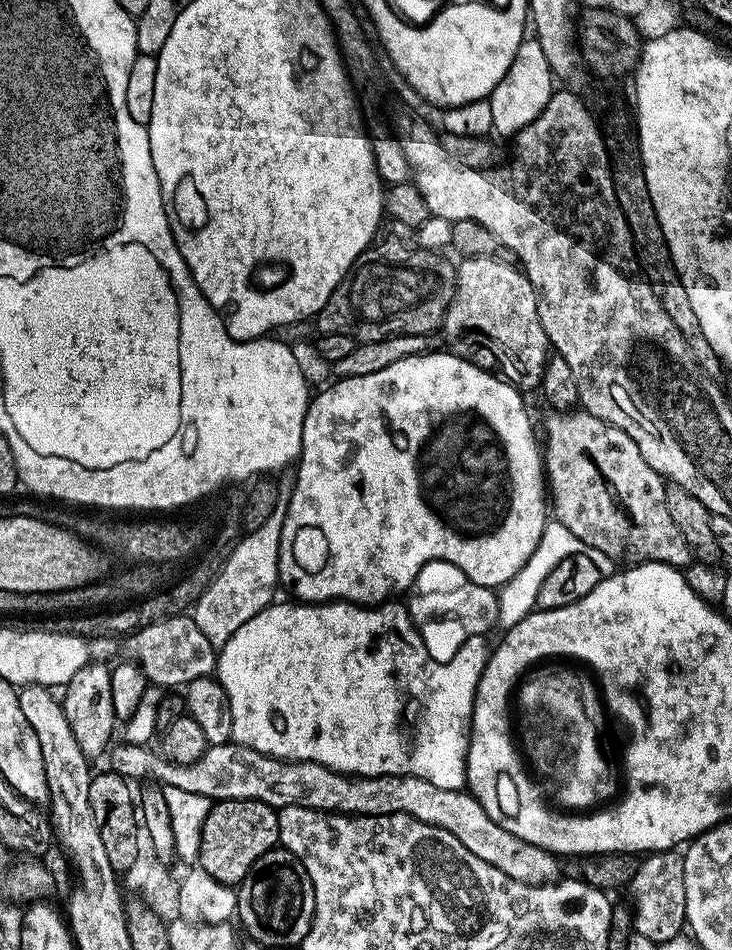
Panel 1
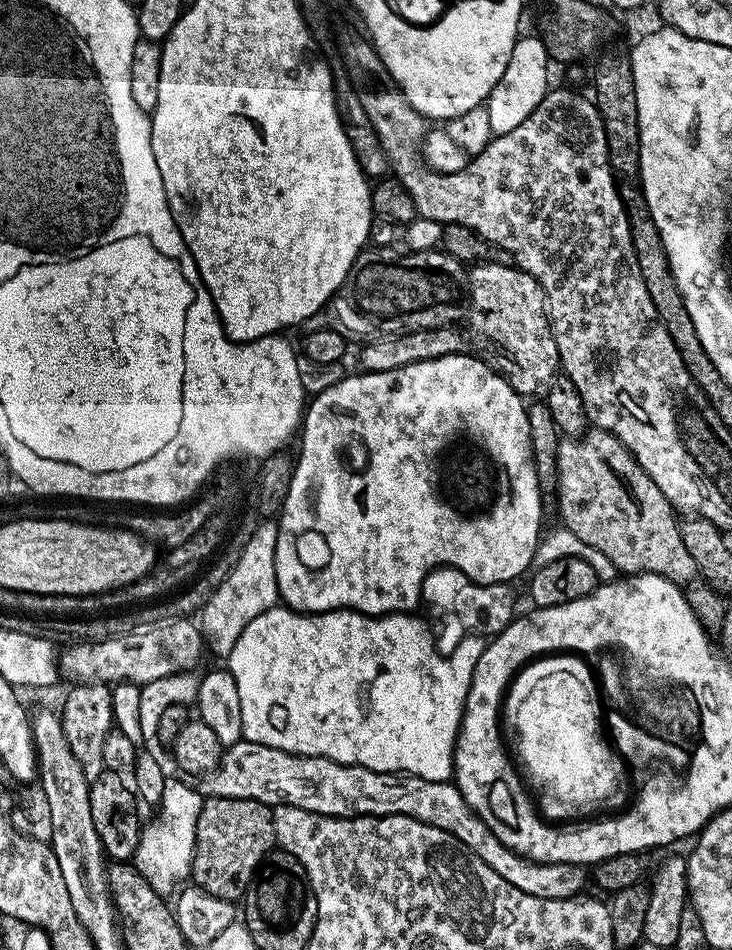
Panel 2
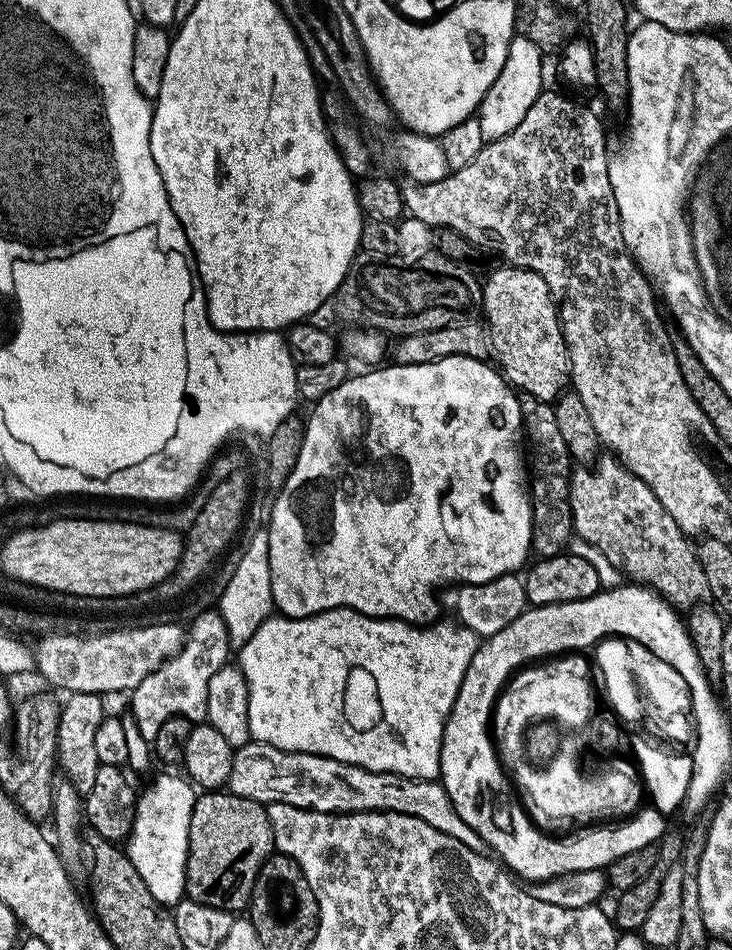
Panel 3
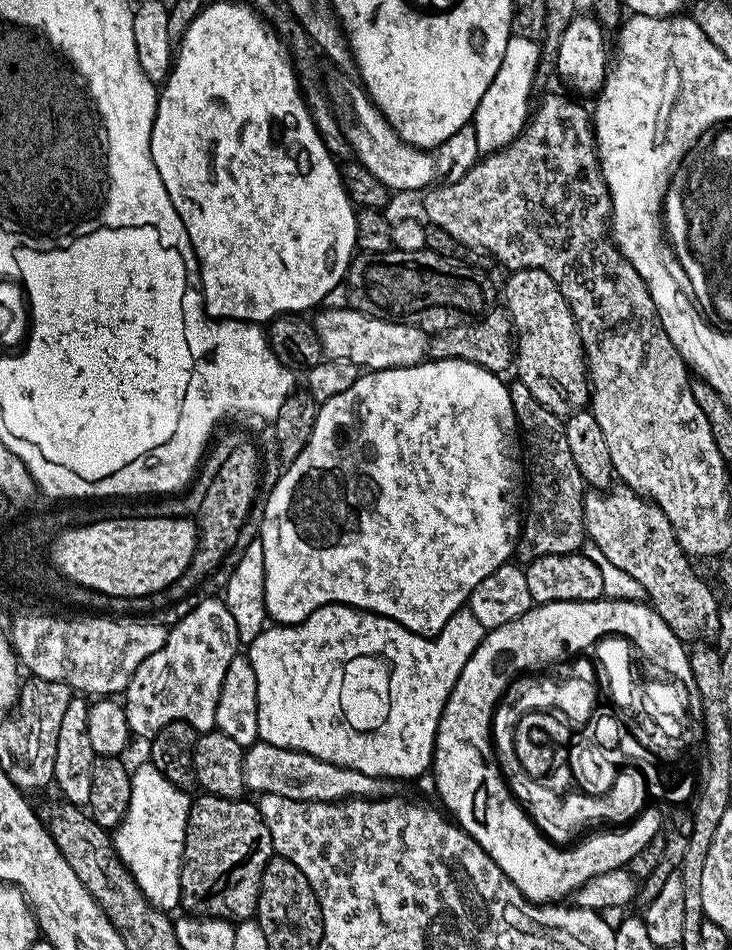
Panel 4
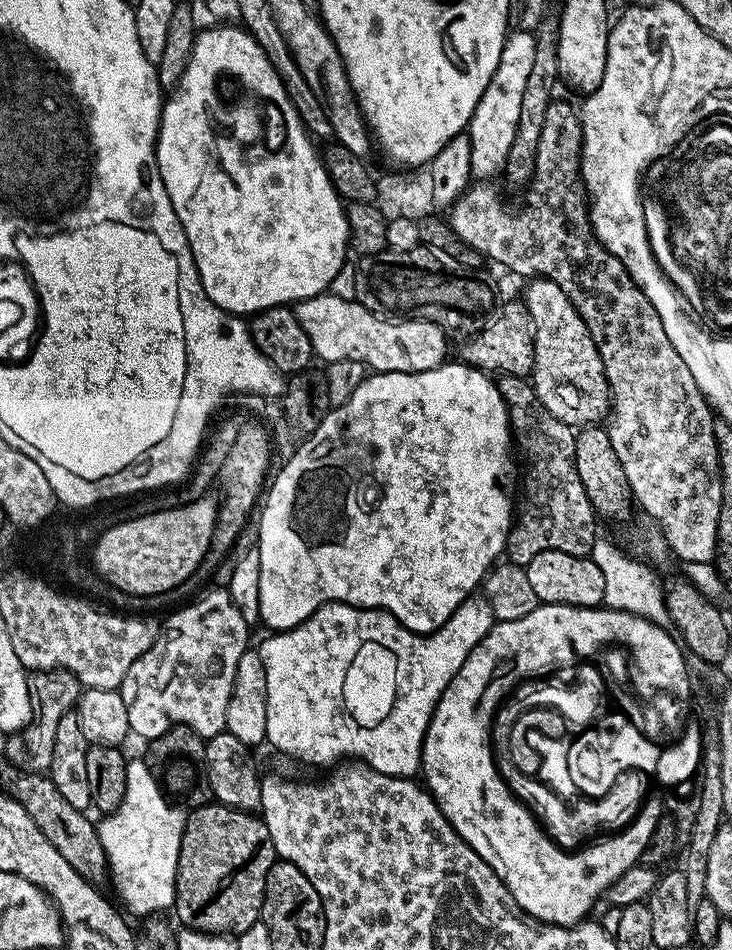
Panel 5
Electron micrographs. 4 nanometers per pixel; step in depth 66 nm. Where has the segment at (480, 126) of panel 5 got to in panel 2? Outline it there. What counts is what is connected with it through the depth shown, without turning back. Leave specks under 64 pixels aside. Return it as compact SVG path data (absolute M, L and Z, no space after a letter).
M524 34L517 39L514 50L510 54L510 62L506 62L506 70L502 78L498 78L494 90L488 95L486 101L490 116L490 130L493 134L498 136L506 134L514 130L514 126L522 126L522 122L526 122L526 118L534 114L538 102L542 102L544 95L550 91L548 64L550 65L550 57L539 35Z

